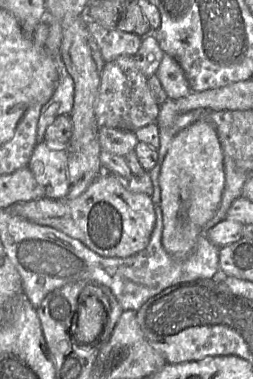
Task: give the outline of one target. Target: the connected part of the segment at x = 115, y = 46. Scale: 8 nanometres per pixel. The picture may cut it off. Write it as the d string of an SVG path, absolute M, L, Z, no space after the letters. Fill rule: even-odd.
M87 21L90 34L96 41L104 62L119 56L134 56L141 45L142 37L135 33L105 28L94 21Z

